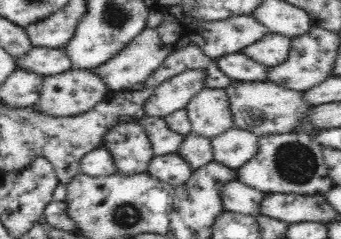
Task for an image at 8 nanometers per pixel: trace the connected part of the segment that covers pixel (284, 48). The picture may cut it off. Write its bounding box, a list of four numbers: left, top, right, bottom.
[239,32,291,66]

